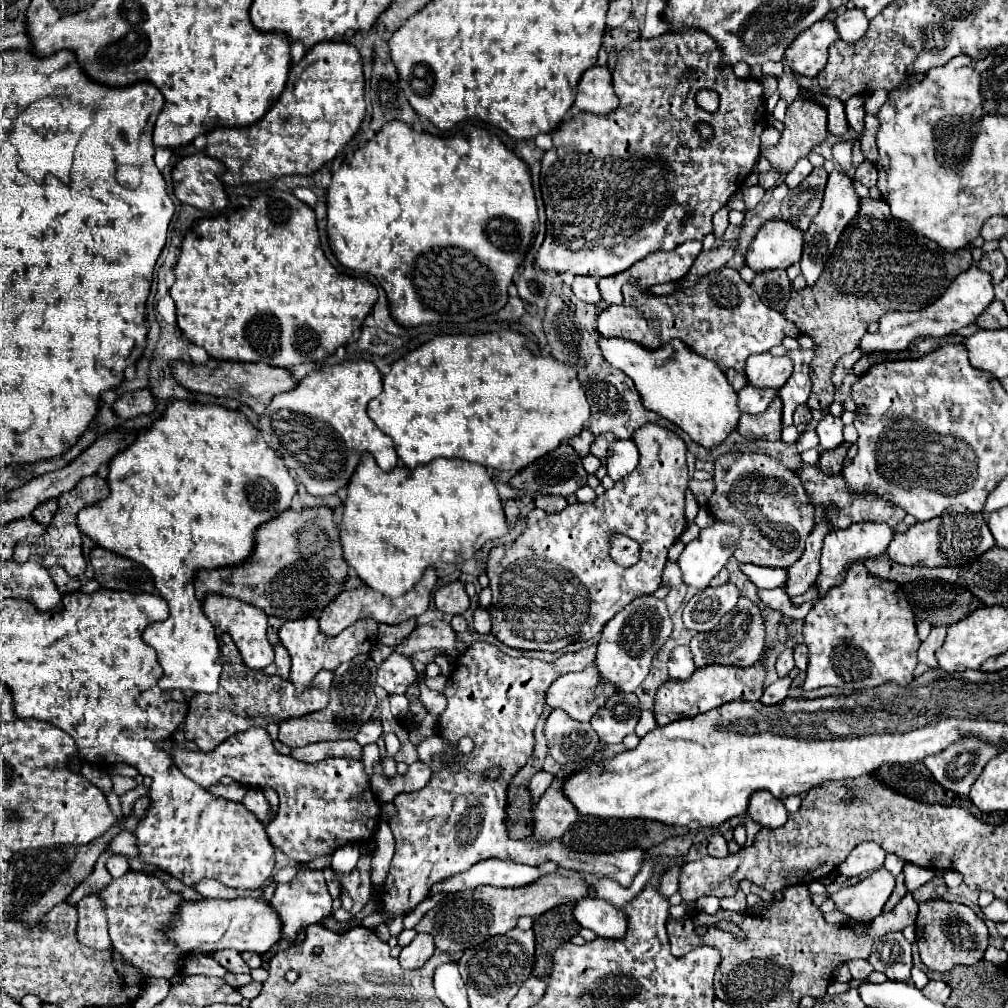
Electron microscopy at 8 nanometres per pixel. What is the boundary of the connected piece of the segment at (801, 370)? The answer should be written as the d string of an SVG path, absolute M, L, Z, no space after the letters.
M817 345L803 351L789 351L789 359L793 359L793 373L789 381L779 389L779 397L783 399L783 427L793 425L793 411L797 405L805 403L811 393L811 379L809 379L809 363L815 357Z

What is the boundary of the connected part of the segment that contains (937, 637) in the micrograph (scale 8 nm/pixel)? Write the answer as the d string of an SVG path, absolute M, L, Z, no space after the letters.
M933 627L929 637L921 643L919 647L919 661L929 665L929 667L937 667L937 659L935 659L935 651L943 645L945 641L945 635L947 635L947 627Z

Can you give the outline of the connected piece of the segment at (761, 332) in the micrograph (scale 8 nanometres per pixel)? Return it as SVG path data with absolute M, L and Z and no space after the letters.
M731 267L713 271L705 277L701 277L695 287L679 289L665 297L647 295L645 289L641 289L639 285L631 285L631 283L623 287L623 295L625 295L625 301L621 305L607 307L597 319L597 331L603 337L623 337L623 339L635 341L647 349L659 349L661 345L669 343L671 339L679 339L695 353L715 361L721 371L727 371L727 369L743 371L749 355L765 353L771 347L781 345L781 341L787 335L787 327L789 327L789 321L775 309L763 305L761 299L753 293L753 289L741 279L739 271L731 269Z

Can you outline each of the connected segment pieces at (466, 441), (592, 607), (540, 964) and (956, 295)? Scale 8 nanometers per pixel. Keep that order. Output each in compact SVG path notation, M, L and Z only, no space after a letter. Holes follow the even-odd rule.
M503 331L503 333L485 333L485 335L435 336L435 339L431 339L429 343L421 345L419 349L411 351L407 357L403 357L403 359L399 359L391 365L389 375L383 377L383 393L377 395L373 401L369 401L367 413L373 419L373 423L385 435L389 435L393 439L399 459L409 469L415 469L417 465L425 465L425 463L429 463L431 459L437 459L437 457L447 457L447 459L473 461L473 463L479 463L483 467L493 467L493 469L501 469L501 471L521 471L527 465L531 465L535 459L551 453L559 443L563 443L571 437L577 437L583 431L585 421L589 419L589 405L587 405L587 399L585 399L585 391L583 391L583 387L577 379L577 373L571 365L555 361L555 357L533 355L525 347L525 337L521 333Z
M643 425L633 435L639 449L639 465L627 477L619 479L613 489L607 489L595 503L567 505L561 513L545 513L533 509L527 517L527 529L511 545L493 547L487 561L487 577L493 591L489 609L493 635L513 649L559 651L577 641L593 639L603 625L623 609L633 597L655 593L661 585L663 565L667 563L669 547L683 535L685 519L685 489L689 483L685 463L685 443L673 431L659 425ZM617 531L641 545L641 559L633 567L621 567L609 557L609 533Z
M559 905L557 909L551 909L535 919L535 923L533 923L533 931L537 937L535 967L533 967L535 977L541 977L541 979L549 977L549 973L553 969L551 957L553 957L555 949L579 933L581 927L573 917L571 907L573 905L563 905L563 907Z
M971 267L949 285L949 289L943 293L941 299L937 299L927 309L921 309L917 313L887 313L879 319L879 331L877 333L865 333L859 341L859 351L863 355L879 353L879 351L903 351L907 345L917 337L943 337L949 333L959 331L961 327L975 323L975 319L989 307L993 301L993 283L991 275L987 271L981 271L979 267Z

